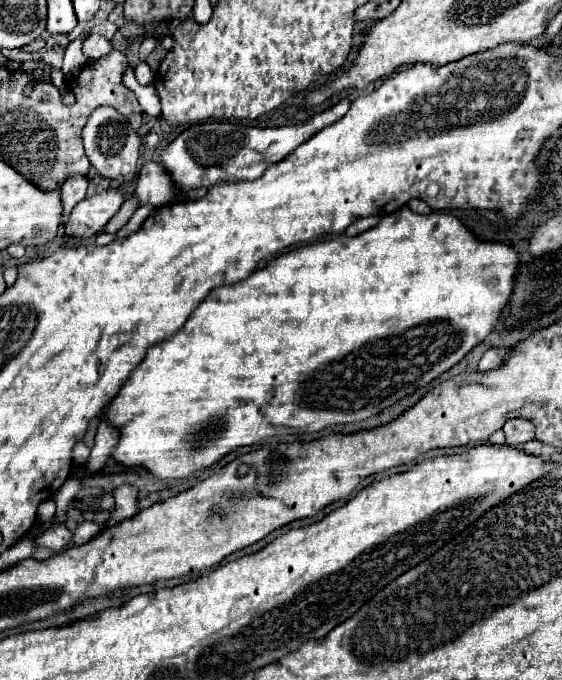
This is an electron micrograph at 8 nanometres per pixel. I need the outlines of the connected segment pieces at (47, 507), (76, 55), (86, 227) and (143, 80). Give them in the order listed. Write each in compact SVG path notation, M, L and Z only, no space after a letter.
M47 499L45 503L41 503L41 507L37 509L37 519L41 523L49 523L55 515L55 501L53 499Z
M85 29L75 41L71 41L67 45L67 51L65 51L65 61L63 61L63 75L65 75L65 81L73 79L79 69L85 65L85 57L83 57L83 41L89 37L89 29Z
M107 189L83 199L71 211L69 221L65 223L65 233L71 237L99 235L105 229L107 221L119 211L123 201L125 199L117 189Z
M139 61L135 65L135 77L141 85L151 85L153 83L153 71L149 69L149 65L145 61Z

